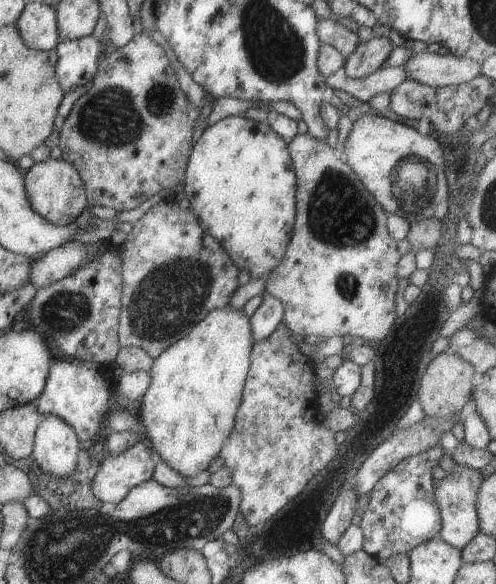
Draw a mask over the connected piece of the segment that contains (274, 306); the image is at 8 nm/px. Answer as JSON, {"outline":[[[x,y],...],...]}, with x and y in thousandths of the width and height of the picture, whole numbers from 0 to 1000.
{"outline":[[[530,502],[526,521],[502,545],[510,587],[542,577],[569,551],[571,526],[563,512]]]}

